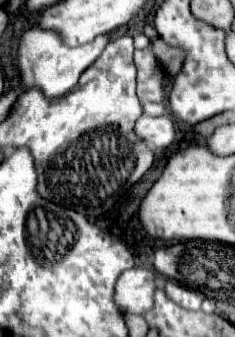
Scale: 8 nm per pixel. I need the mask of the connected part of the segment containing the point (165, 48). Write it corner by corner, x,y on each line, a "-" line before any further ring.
159,36
153,40
153,48
155,56
159,56
159,62
165,66
169,78
173,78
179,70
181,70
181,64
185,60
185,52
181,48
173,48
169,44
165,44

